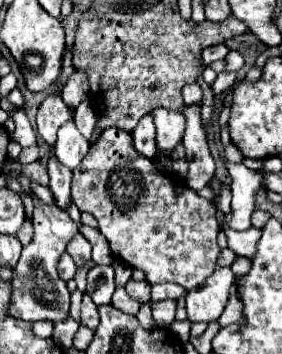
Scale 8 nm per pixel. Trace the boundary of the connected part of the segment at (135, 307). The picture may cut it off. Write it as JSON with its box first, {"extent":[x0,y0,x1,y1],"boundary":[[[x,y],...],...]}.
{"extent":[111,286,139,314],"boundary":[[[117,286],[115,288],[115,294],[113,294],[113,302],[111,302],[115,308],[119,308],[121,312],[125,312],[125,314],[137,314],[139,312],[139,302],[135,302],[135,300],[131,300],[129,298],[129,294],[125,292],[125,286]]]}

